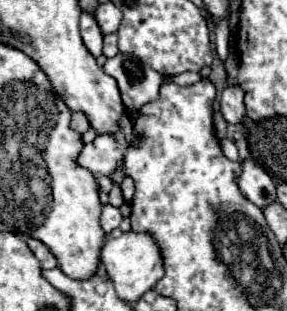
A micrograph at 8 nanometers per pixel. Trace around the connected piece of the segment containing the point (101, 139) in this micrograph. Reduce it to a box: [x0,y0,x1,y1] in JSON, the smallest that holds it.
[78,136,124,176]

